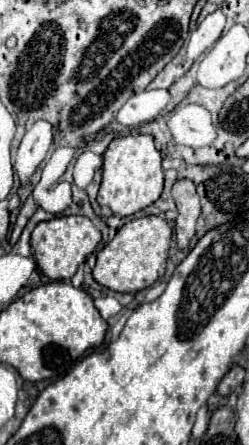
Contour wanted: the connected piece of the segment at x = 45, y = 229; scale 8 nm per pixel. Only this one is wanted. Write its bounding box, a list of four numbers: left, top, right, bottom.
[32,216,102,280]

